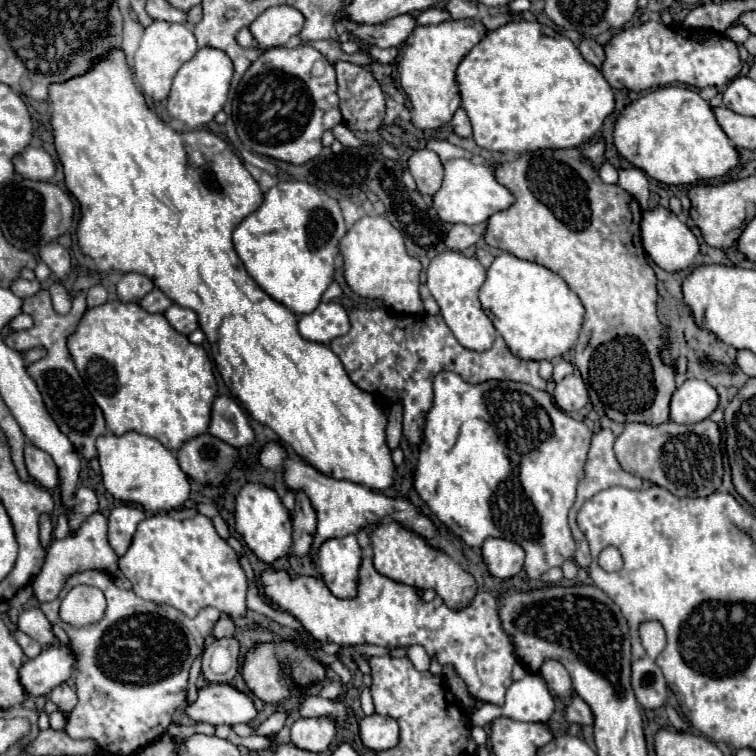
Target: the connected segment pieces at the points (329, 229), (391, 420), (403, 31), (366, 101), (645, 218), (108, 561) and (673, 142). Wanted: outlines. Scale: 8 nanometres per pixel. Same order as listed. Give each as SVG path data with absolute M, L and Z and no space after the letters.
M286 180L278 182L272 190L264 194L262 206L252 212L236 230L234 230L234 246L244 262L248 274L256 280L256 284L272 296L276 302L290 308L294 314L310 314L320 304L322 294L334 280L334 260L338 256L338 242L346 234L346 224L340 212L340 206L334 198L320 192L318 188L298 182Z
M396 402L390 406L390 416L388 416L388 428L386 428L388 448L390 450L398 448L400 440L402 440L402 404Z
M412 14L396 16L396 18L388 20L388 24L378 24L376 28L372 28L372 26L352 28L352 24L344 24L344 28L350 34L354 34L362 42L366 42L370 46L378 46L378 48L400 48L416 26L418 24Z
M336 62L336 76L338 76L338 96L340 96L340 110L344 116L344 124L350 130L360 130L360 132L374 132L382 126L384 120L384 112L386 112L386 96L380 88L380 84L376 82L376 78L372 76L370 70L348 64L348 62Z
M656 206L654 210L642 212L642 224L640 226L642 226L644 250L662 270L668 270L668 272L686 270L694 262L696 254L700 252L698 240L692 234L692 230L684 222L680 222L680 218L672 210L664 208L664 206Z
M100 512L92 514L80 526L80 532L76 532L76 536L68 536L64 540L50 542L42 572L34 578L34 594L38 602L56 600L60 594L60 588L64 586L64 580L72 572L76 572L76 568L100 568L100 572L108 572L108 574L118 572L118 554L108 544L108 526L106 526L106 518Z
M680 86L648 92L628 104L616 120L614 144L628 162L644 170L650 178L670 186L720 178L740 160L736 146L716 122L710 104L702 100L700 94Z

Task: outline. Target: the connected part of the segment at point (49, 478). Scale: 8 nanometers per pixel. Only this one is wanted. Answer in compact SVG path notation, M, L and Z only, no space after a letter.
M26 444L24 448L24 458L26 458L26 468L28 474L46 490L52 490L60 484L60 476L58 476L58 468L52 460L52 456L48 456L44 450Z

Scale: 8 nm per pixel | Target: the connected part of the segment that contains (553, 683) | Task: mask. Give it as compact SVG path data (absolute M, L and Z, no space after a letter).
M544 660L540 674L544 676L544 680L548 682L548 686L552 688L554 694L568 698L572 692L572 680L570 674L566 672L566 668L558 662L558 660Z

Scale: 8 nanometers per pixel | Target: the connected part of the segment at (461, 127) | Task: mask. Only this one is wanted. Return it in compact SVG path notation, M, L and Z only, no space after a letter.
M464 108L456 110L456 114L454 114L450 124L452 124L452 128L454 128L454 132L458 136L462 136L462 138L470 138L472 136L472 124L470 124L470 118L468 118Z

